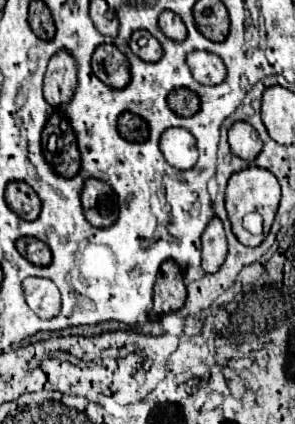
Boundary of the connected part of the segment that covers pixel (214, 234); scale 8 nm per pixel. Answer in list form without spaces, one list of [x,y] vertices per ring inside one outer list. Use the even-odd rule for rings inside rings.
[[[217,216],[209,220],[201,240],[203,240],[203,270],[217,272],[217,268],[225,262],[227,256],[227,238],[223,232],[223,224]]]

